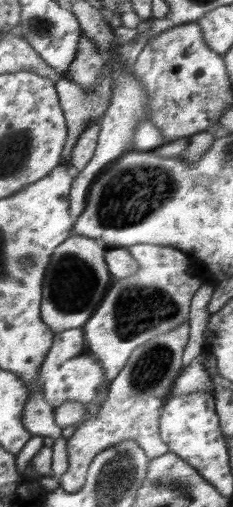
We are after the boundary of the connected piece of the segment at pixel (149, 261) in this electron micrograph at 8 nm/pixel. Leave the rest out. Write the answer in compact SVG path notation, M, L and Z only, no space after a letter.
M144 243L129 246L127 249L136 259L139 269L132 276L112 281L98 309L81 328L90 352L93 352L94 358L101 364L104 385L92 402L84 404L85 413L81 422L77 426L61 430L62 436L67 440L70 440L82 423L97 419L97 412L106 398L105 394L112 380L119 376L136 348L166 332L178 329L182 323L189 321L190 300L206 280L185 273L186 267L191 264L190 258L178 249Z

